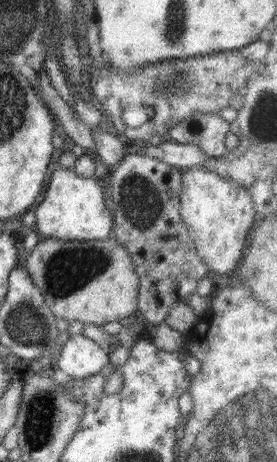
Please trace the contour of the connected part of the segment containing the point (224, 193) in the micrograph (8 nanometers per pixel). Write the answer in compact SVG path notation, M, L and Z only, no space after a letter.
M197 167L183 170L181 185L180 201L182 201L182 208L180 208L180 216L188 229L190 238L194 241L200 258L206 263L212 275L220 279L236 268L238 261L244 255L243 250L248 247L248 234L252 232L254 224L259 219L254 211L251 194L240 184L227 181L214 171Z

